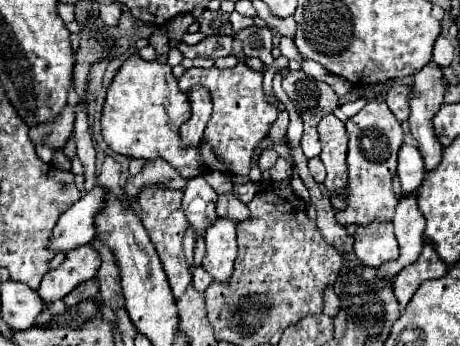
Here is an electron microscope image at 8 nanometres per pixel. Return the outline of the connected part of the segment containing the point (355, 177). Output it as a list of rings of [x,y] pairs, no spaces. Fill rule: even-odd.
[[[369,102],[361,112],[347,120],[349,134],[349,152],[347,152],[347,168],[349,168],[349,184],[345,194],[345,208],[333,208],[335,220],[341,226],[349,224],[369,224],[369,222],[389,222],[393,218],[393,210],[397,206],[397,198],[391,190],[391,178],[397,168],[397,152],[403,144],[403,130],[393,112],[383,102]]]

